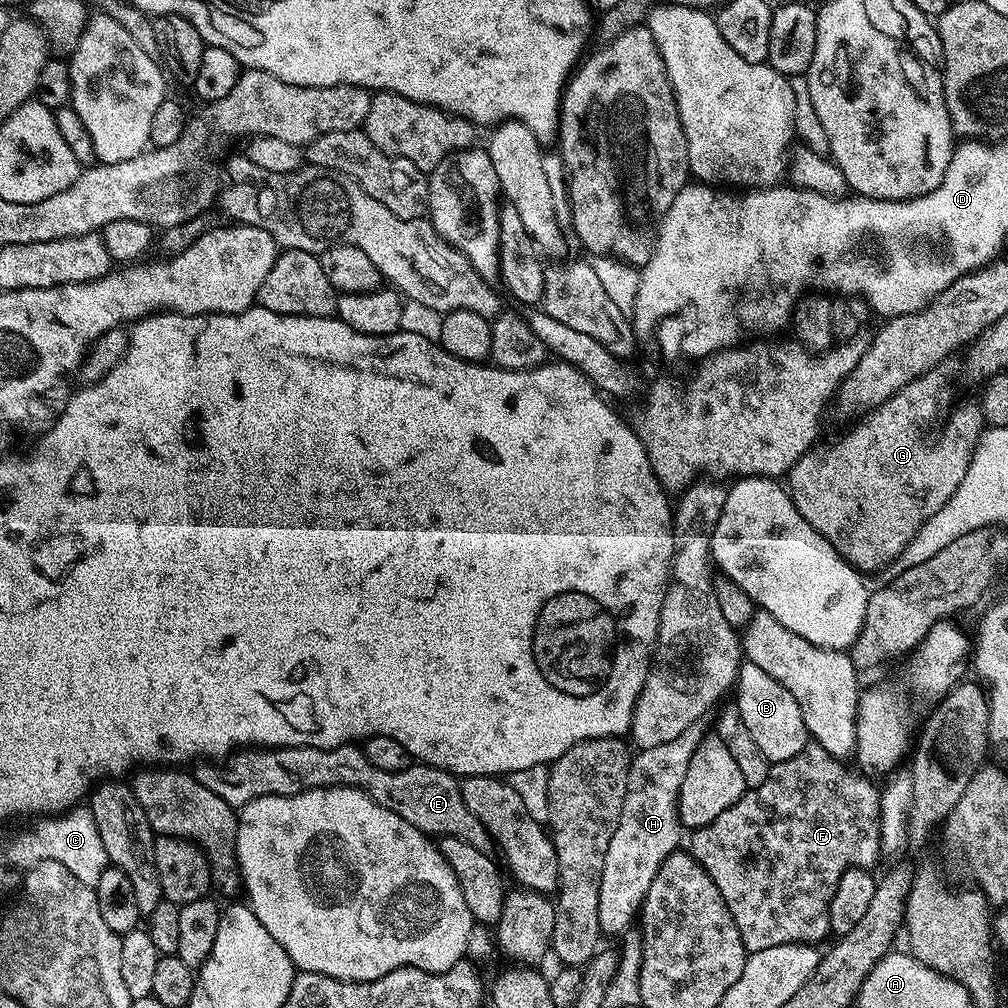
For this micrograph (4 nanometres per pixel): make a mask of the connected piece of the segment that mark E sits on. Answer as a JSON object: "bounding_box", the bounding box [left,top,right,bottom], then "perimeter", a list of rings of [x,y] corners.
{"bounding_box":[194,743,490,849],"perimeter":[[[355,743],[343,744],[337,748],[265,748],[263,746],[248,746],[243,750],[237,750],[223,762],[204,762],[200,769],[194,772],[196,780],[206,786],[206,790],[214,790],[222,802],[226,802],[231,808],[241,809],[250,802],[254,802],[263,796],[293,796],[302,794],[306,790],[315,788],[361,788],[374,802],[394,810],[398,818],[406,818],[410,826],[427,834],[432,838],[441,836],[453,836],[462,842],[466,842],[475,848],[487,849],[490,844],[488,831],[484,824],[466,806],[462,800],[460,780],[445,768],[433,768],[431,764],[413,763],[406,770],[391,772],[390,770],[378,770],[364,756],[363,747]]]}

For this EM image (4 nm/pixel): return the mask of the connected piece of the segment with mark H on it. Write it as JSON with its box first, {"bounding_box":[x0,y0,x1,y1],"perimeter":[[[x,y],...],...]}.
{"bounding_box":[598,723,704,937],"perimeter":[[[703,723],[691,724],[674,738],[674,742],[639,749],[631,757],[622,818],[618,830],[614,830],[614,838],[610,838],[610,850],[606,850],[598,890],[598,926],[605,937],[619,937],[633,927],[644,907],[650,882],[654,874],[658,874],[658,866],[662,866],[669,854],[681,847],[678,798],[682,778],[686,778],[686,766],[690,766],[694,750],[698,750],[704,741],[704,727]]]}

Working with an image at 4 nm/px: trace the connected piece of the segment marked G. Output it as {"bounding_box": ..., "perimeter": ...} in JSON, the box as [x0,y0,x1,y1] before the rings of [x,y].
{"bounding_box":[786,367,986,574],"perimeter":[[[943,367],[931,368],[926,374],[922,374],[914,382],[910,382],[906,386],[902,386],[902,390],[890,397],[886,402],[882,402],[878,407],[871,409],[867,414],[859,417],[860,424],[856,424],[848,433],[845,434],[841,440],[836,440],[824,453],[819,456],[816,450],[809,450],[797,460],[796,465],[786,473],[786,487],[789,496],[792,497],[794,506],[798,510],[798,514],[809,524],[814,531],[826,537],[832,545],[835,546],[836,551],[852,565],[853,568],[859,570],[861,573],[869,574],[868,572],[876,572],[887,569],[888,565],[893,560],[898,558],[898,554],[902,554],[902,550],[906,550],[916,532],[922,525],[928,521],[934,514],[938,514],[938,510],[942,510],[942,506],[946,506],[946,502],[950,502],[950,498],[954,494],[954,490],[958,490],[958,486],[962,482],[962,478],[966,476],[966,470],[972,461],[972,455],[976,449],[976,443],[980,440],[980,434],[986,427],[983,412],[980,411],[979,403],[972,402],[972,404],[960,404],[948,416],[948,421],[944,424],[944,429],[937,434],[936,437],[924,436],[923,428],[927,424],[932,424],[940,416],[940,411],[951,402],[952,396],[948,393],[948,376],[944,373]]]}

